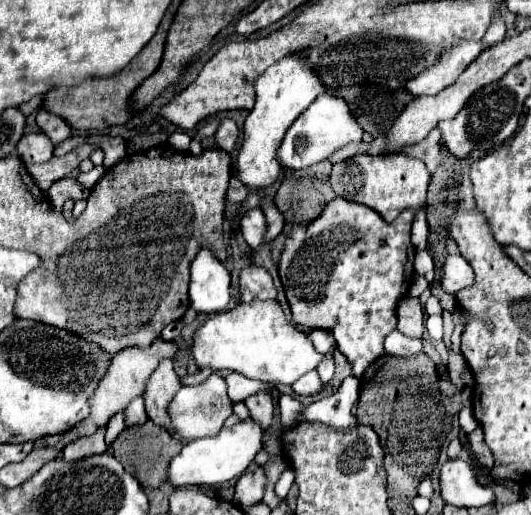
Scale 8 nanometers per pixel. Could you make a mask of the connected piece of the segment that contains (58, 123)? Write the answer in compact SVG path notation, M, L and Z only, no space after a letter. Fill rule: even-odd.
M44 108L38 110L36 124L42 128L44 134L48 134L52 138L54 144L60 144L62 140L66 140L72 134L72 126L68 126L68 122L64 122L64 118L60 118L56 114L50 114Z

